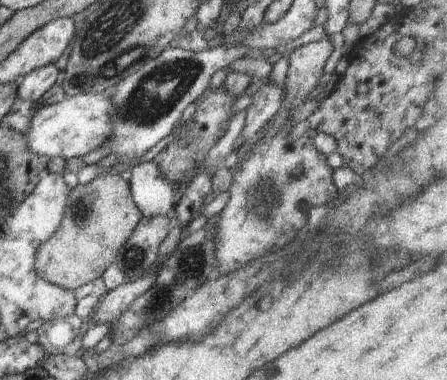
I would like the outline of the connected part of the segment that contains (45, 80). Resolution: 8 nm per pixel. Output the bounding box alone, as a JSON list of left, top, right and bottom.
[17,65,59,104]

